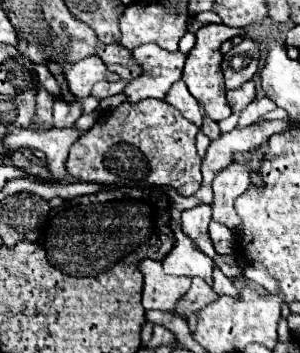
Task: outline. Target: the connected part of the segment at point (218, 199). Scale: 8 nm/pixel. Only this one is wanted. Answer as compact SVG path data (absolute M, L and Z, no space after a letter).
M232 162L222 168L214 178L214 202L212 202L212 218L226 224L234 234L238 234L238 216L234 214L234 198L246 192L250 186L250 168L240 162Z

